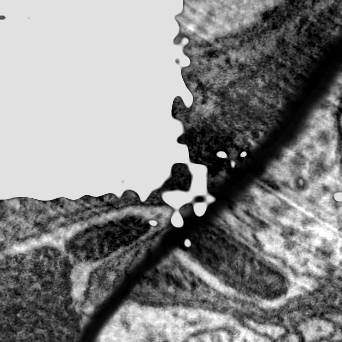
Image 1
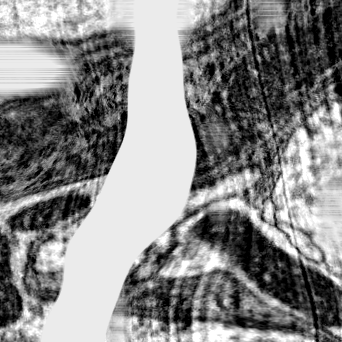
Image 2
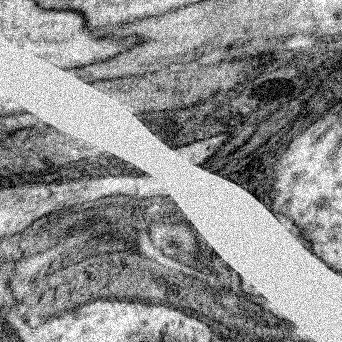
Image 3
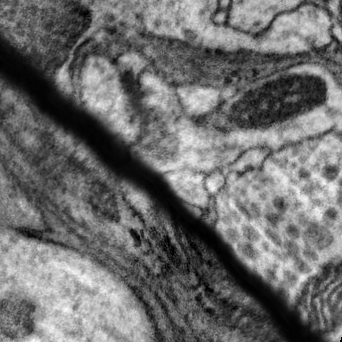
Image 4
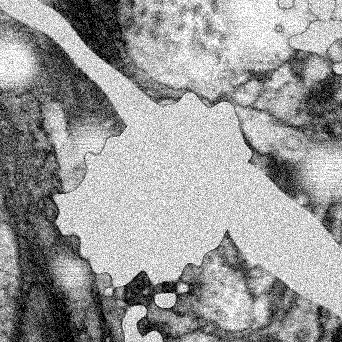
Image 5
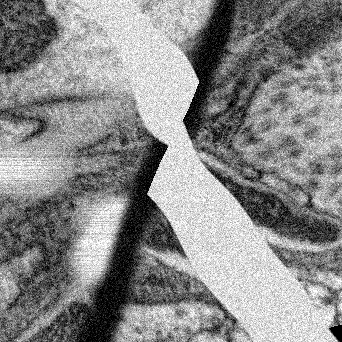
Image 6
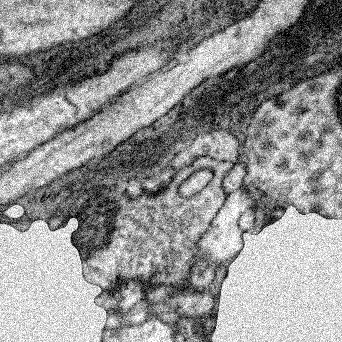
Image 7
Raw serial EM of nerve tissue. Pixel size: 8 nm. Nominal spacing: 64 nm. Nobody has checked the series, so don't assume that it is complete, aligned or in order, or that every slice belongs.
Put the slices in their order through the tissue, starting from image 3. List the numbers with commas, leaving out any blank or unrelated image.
3, 6, 1, 2, 4, 5, 7

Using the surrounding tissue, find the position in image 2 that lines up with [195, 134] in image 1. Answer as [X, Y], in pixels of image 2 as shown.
[210, 125]

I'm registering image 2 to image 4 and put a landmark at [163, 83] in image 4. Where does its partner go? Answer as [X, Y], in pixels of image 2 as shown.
[170, 283]

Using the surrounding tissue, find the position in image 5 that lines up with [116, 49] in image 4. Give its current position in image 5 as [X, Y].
[257, 299]

